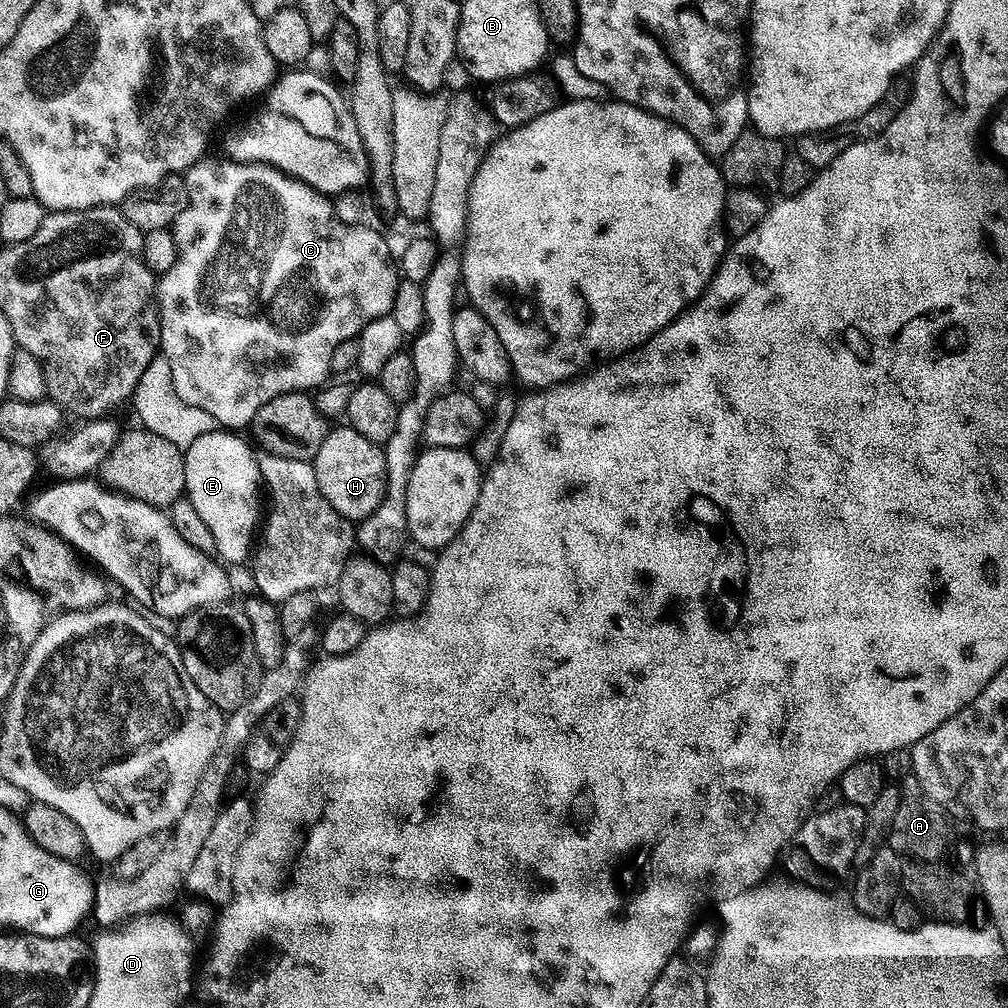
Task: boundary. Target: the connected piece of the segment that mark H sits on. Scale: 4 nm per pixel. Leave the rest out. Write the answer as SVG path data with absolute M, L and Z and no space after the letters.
M341 426L333 427L328 433L328 437L318 446L318 454L315 460L311 461L314 471L317 474L318 490L330 504L345 519L351 522L359 522L367 518L378 506L378 502L384 496L384 485L386 483L386 462L381 445L376 444L370 438L363 436L358 430Z

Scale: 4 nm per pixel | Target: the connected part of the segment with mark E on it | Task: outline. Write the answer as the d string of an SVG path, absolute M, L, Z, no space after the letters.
M215 428L211 430L211 432L207 432L206 434L202 434L201 437L196 438L194 442L191 443L191 446L185 449L184 452L184 484L185 484L186 498L194 506L198 514L201 515L202 520L206 522L206 526L210 527L210 532L214 536L217 555L219 557L221 555L226 561L232 562L234 564L244 559L246 559L246 561L249 559L250 551L253 545L252 538L254 536L255 539L262 518L262 512L260 514L260 488L262 492L262 477L260 475L259 459L257 453L254 454L251 448L238 436L241 435L238 435L237 433L234 433L233 431L230 430Z

